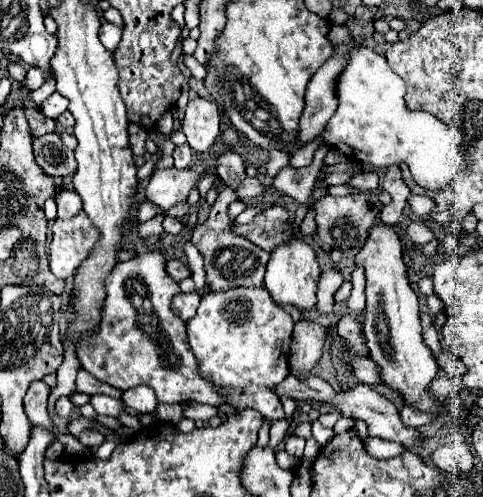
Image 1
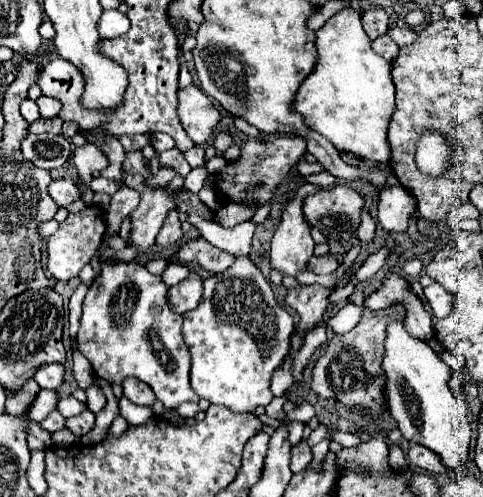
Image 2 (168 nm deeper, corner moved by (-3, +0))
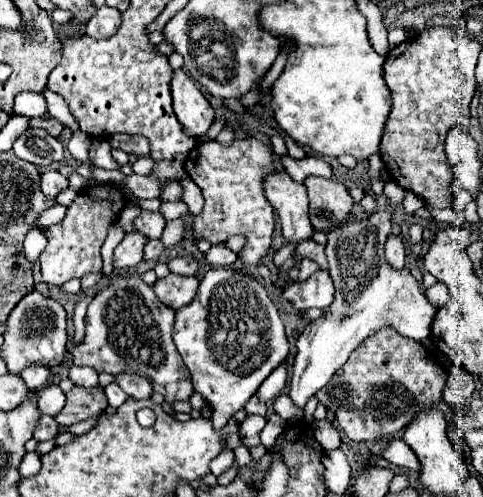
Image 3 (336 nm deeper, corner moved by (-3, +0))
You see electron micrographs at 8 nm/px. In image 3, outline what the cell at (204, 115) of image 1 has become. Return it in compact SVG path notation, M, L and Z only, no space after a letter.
M175 70L173 74L171 96L173 110L183 130L193 138L203 136L215 122L215 110L203 96L199 86L183 70Z

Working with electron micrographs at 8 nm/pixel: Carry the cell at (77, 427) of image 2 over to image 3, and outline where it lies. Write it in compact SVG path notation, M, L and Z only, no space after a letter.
M73 388L67 394L65 408L55 416L55 420L61 426L71 426L81 420L87 420L91 416L99 416L103 412L103 406L107 406L107 398L103 388L97 388L97 392L85 392L85 388Z

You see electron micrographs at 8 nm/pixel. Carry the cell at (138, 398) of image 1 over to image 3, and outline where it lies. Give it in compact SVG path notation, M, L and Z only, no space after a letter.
M125 372L123 374L117 374L115 376L115 382L121 386L123 392L127 392L135 400L151 398L151 394L153 394L151 384L143 376L137 376L137 374L125 374Z

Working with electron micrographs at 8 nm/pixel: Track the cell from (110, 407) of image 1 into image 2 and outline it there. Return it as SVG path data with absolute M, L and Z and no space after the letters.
M91 384L87 390L85 390L85 394L87 394L87 408L93 412L93 414L99 414L103 408L105 408L105 394L101 392L101 388L97 386L97 384Z

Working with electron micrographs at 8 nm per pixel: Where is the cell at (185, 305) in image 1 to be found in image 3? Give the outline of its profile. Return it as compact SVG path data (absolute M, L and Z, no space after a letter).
M169 274L167 278L155 282L157 298L173 310L191 304L193 298L197 296L197 288L199 288L199 280L195 276Z

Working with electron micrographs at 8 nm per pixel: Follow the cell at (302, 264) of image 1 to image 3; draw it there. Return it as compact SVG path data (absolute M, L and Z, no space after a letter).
M275 172L273 176L267 176L265 182L267 200L279 214L285 242L301 244L305 240L311 240L313 226L309 222L309 200L305 186L291 180L287 172Z

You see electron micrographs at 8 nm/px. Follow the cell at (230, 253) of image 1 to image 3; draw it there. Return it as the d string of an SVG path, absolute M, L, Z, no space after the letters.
M179 256L179 258L173 258L173 260L167 262L167 266L169 266L169 270L171 270L173 274L183 274L183 276L185 276L185 274L189 272L189 270L187 270L187 268L189 268L189 258L181 258L181 256Z

